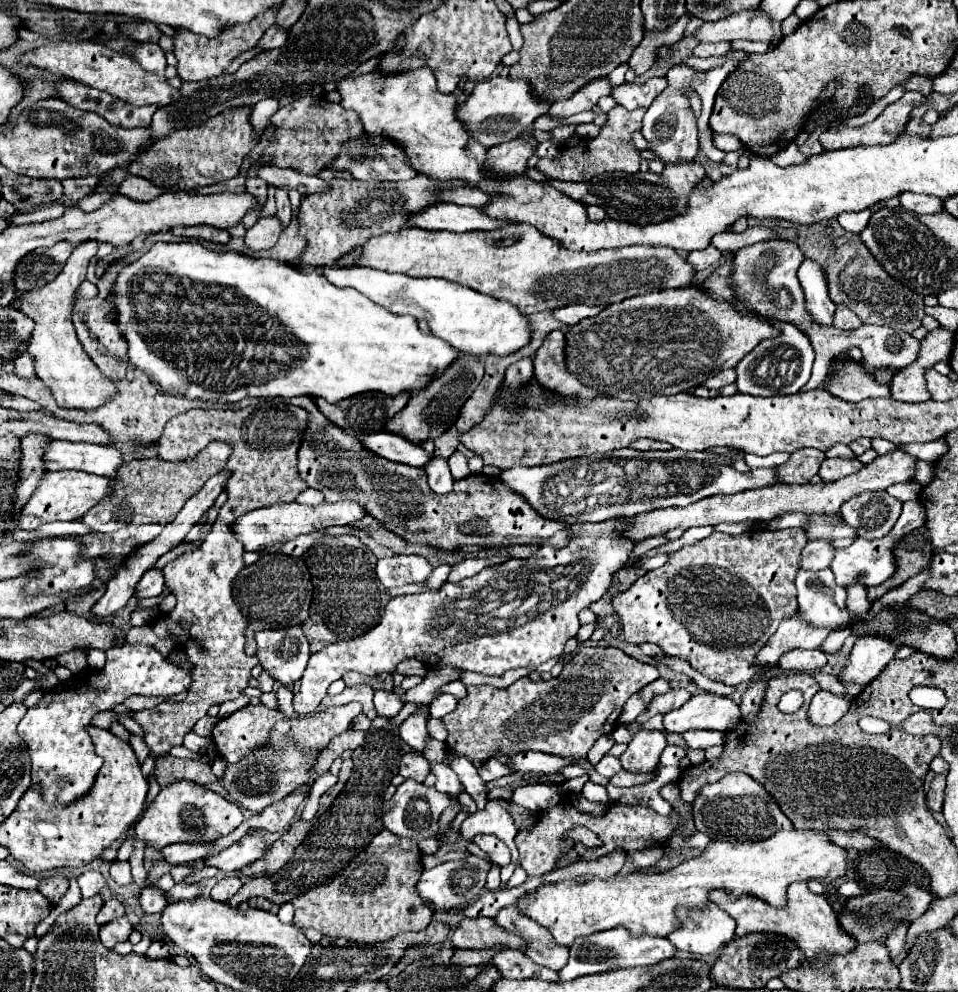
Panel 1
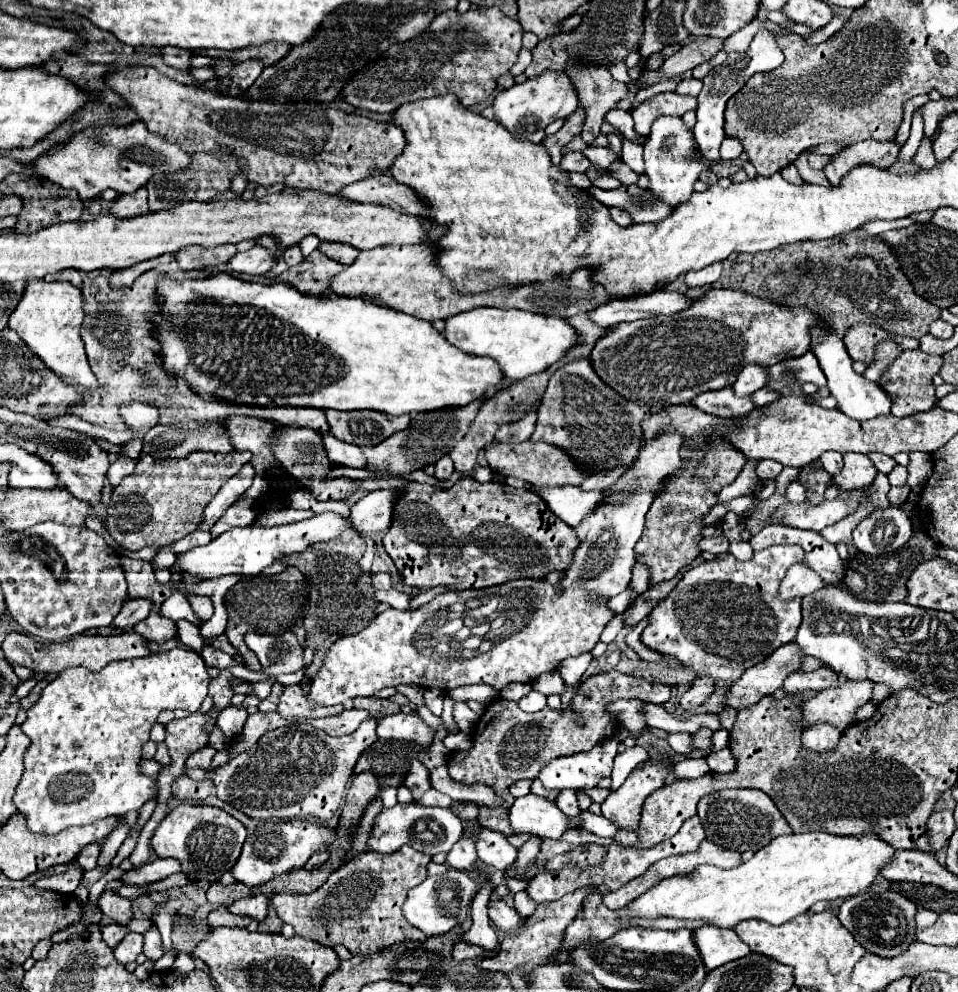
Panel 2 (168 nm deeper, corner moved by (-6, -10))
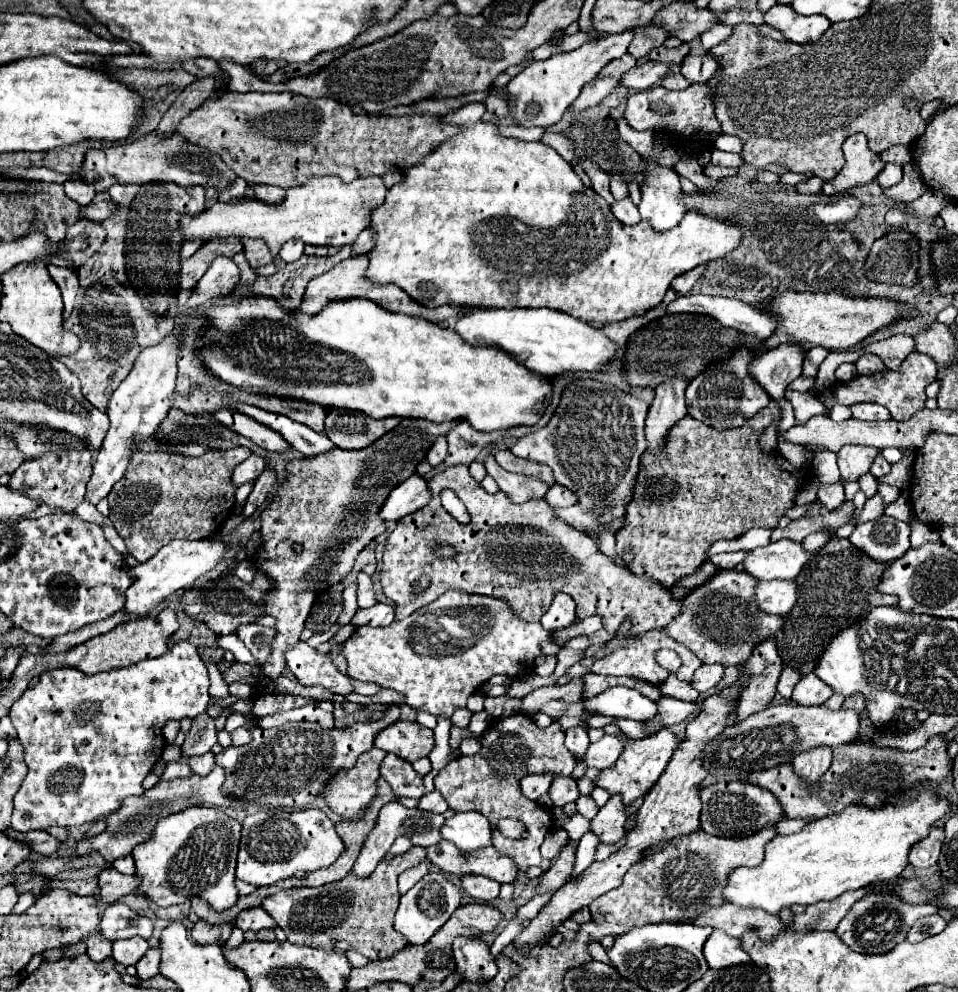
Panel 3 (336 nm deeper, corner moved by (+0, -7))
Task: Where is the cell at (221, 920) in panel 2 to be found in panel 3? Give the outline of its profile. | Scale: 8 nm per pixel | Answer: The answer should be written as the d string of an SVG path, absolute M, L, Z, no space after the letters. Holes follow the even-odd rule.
M199 920L199 922L193 926L193 930L191 930L191 938L193 938L197 944L201 944L201 946L205 946L205 944L219 944L219 946L223 946L223 944L229 940L231 930L233 930L233 924L211 926L211 924Z

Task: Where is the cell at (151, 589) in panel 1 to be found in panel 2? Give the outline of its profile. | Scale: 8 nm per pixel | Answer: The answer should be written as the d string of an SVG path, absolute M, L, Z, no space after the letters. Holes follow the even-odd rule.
M129 599L129 603L125 603L125 607L121 607L117 617L113 619L113 627L133 629L133 625L147 619L151 611L153 611L153 601L149 601L149 599Z

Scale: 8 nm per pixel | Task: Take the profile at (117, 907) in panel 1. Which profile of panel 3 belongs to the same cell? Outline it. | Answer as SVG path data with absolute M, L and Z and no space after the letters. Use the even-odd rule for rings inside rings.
M93 932L87 940L87 956L93 962L103 962L111 958L111 942L107 942L99 932Z

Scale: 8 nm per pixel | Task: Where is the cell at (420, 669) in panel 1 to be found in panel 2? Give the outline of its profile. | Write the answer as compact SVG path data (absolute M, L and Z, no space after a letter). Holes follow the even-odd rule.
M427 689L425 691L425 705L429 707L429 711L433 715L441 715L441 711L443 711L443 697L445 697L445 693L441 689Z

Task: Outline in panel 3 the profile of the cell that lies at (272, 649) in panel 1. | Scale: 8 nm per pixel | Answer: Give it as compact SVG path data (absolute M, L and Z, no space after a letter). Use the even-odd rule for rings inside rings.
M247 624L247 626L237 628L237 636L261 664L267 662L271 654L271 640L275 636L273 628L259 626L259 624Z

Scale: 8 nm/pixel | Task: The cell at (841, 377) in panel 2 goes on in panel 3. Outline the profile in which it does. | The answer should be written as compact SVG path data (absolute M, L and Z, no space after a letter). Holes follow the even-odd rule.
M855 404L855 406L851 406L851 410L853 410L853 418L857 418L857 420L879 422L879 420L891 418L889 410L881 404Z

